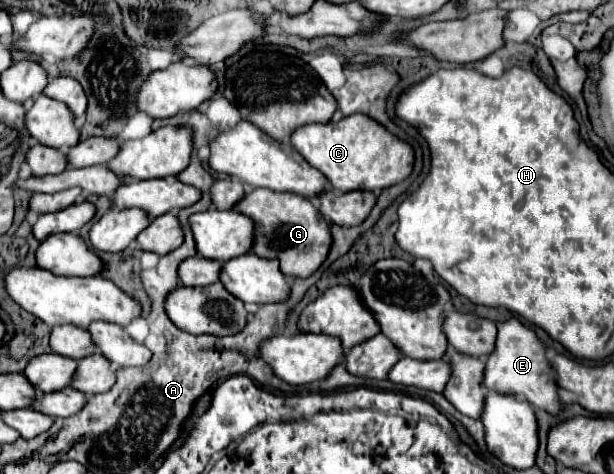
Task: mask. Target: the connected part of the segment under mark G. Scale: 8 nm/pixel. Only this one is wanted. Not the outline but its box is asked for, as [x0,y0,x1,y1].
[237,188,333,278]

